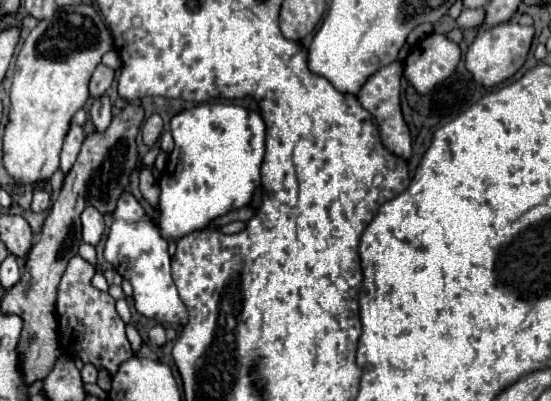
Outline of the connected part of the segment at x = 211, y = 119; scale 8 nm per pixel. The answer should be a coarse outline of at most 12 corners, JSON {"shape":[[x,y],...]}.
{"shape":[[208,102],[170,122],[166,238],[250,202],[264,120]]}

